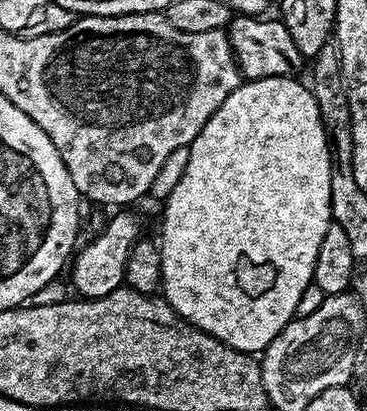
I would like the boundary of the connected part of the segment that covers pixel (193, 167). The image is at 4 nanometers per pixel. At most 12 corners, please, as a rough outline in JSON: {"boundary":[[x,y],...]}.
{"boundary":[[245,81],[161,213],[181,320],[260,354],[333,221],[308,84]]}

